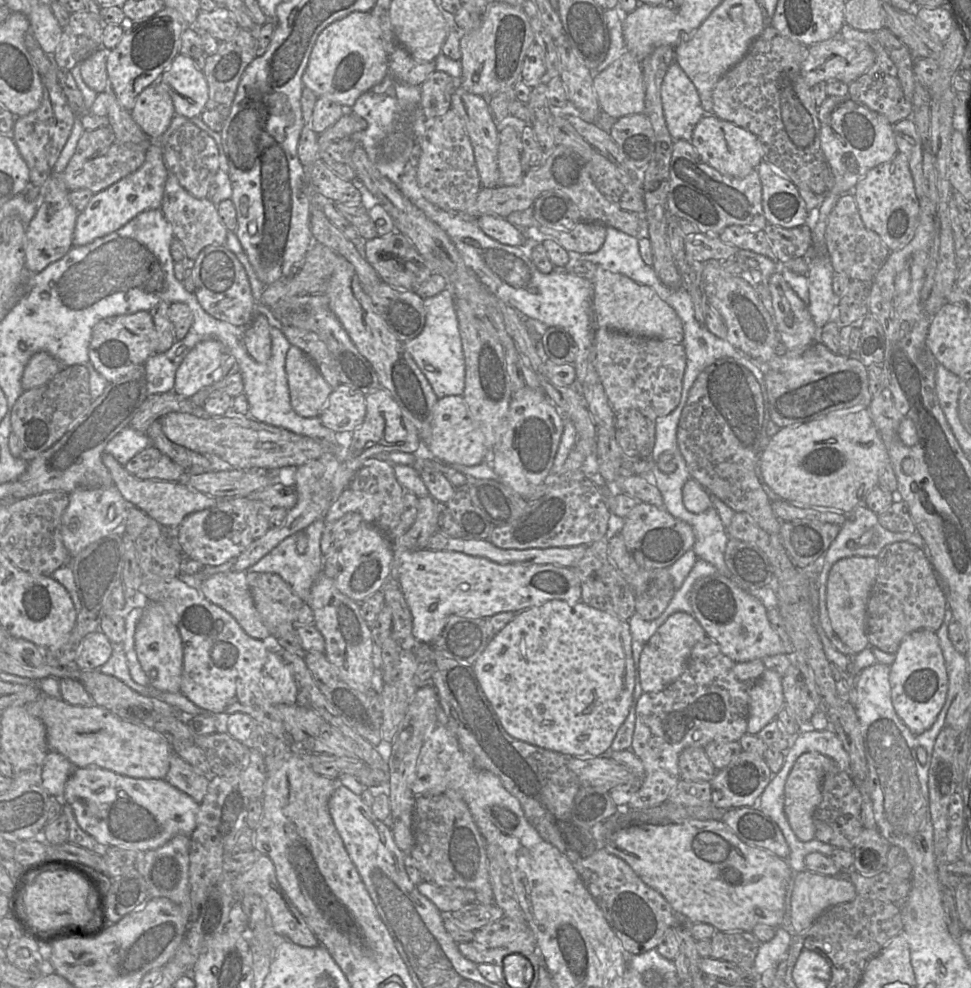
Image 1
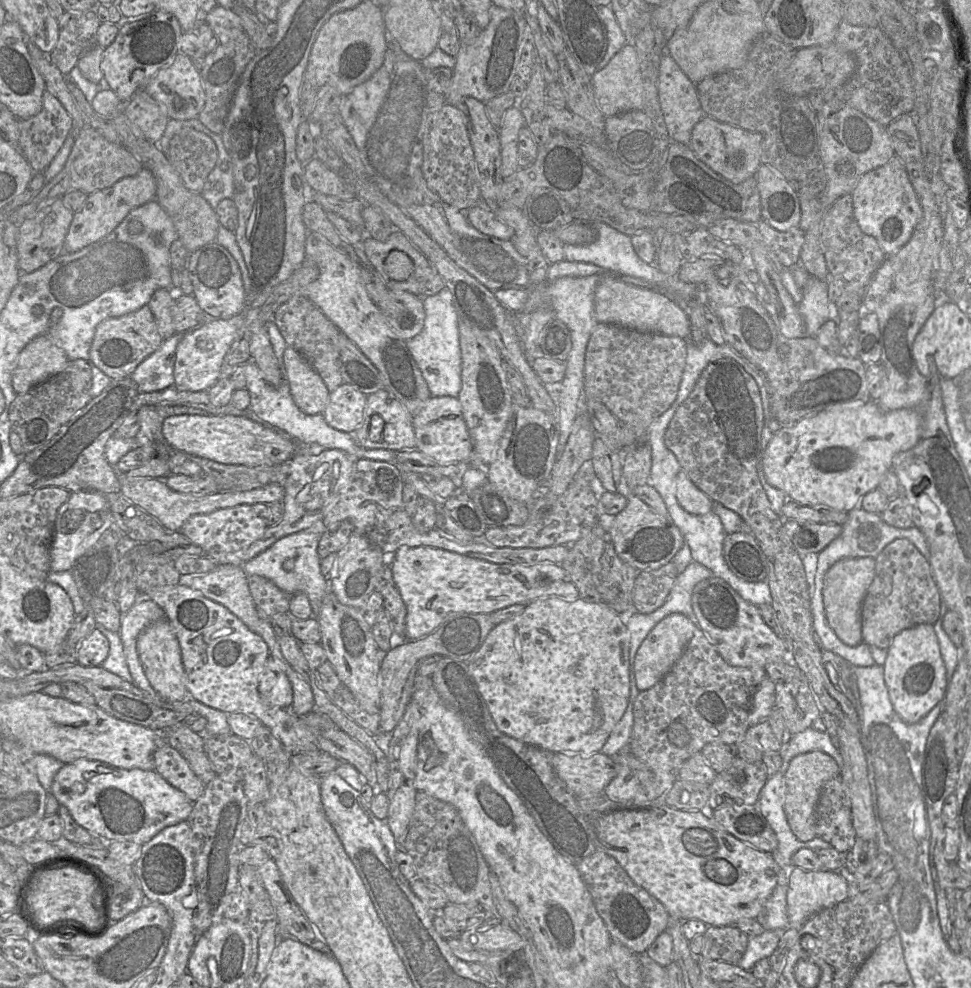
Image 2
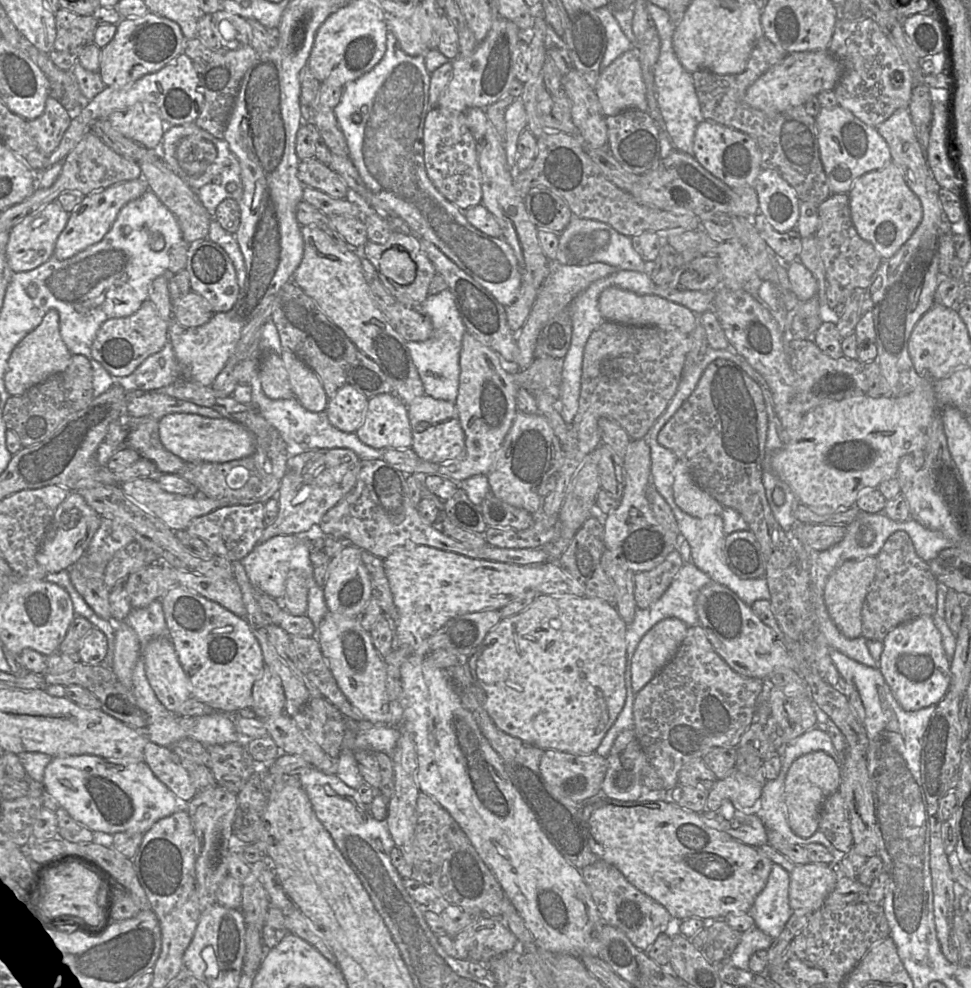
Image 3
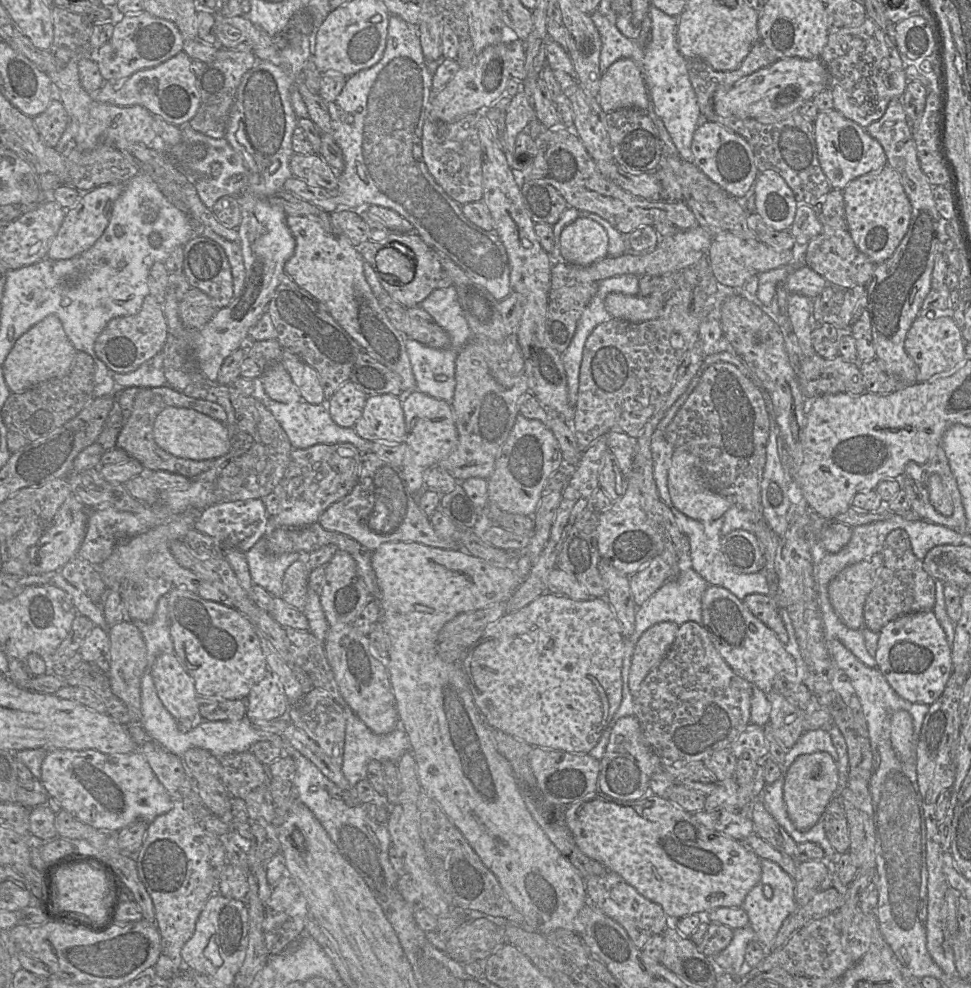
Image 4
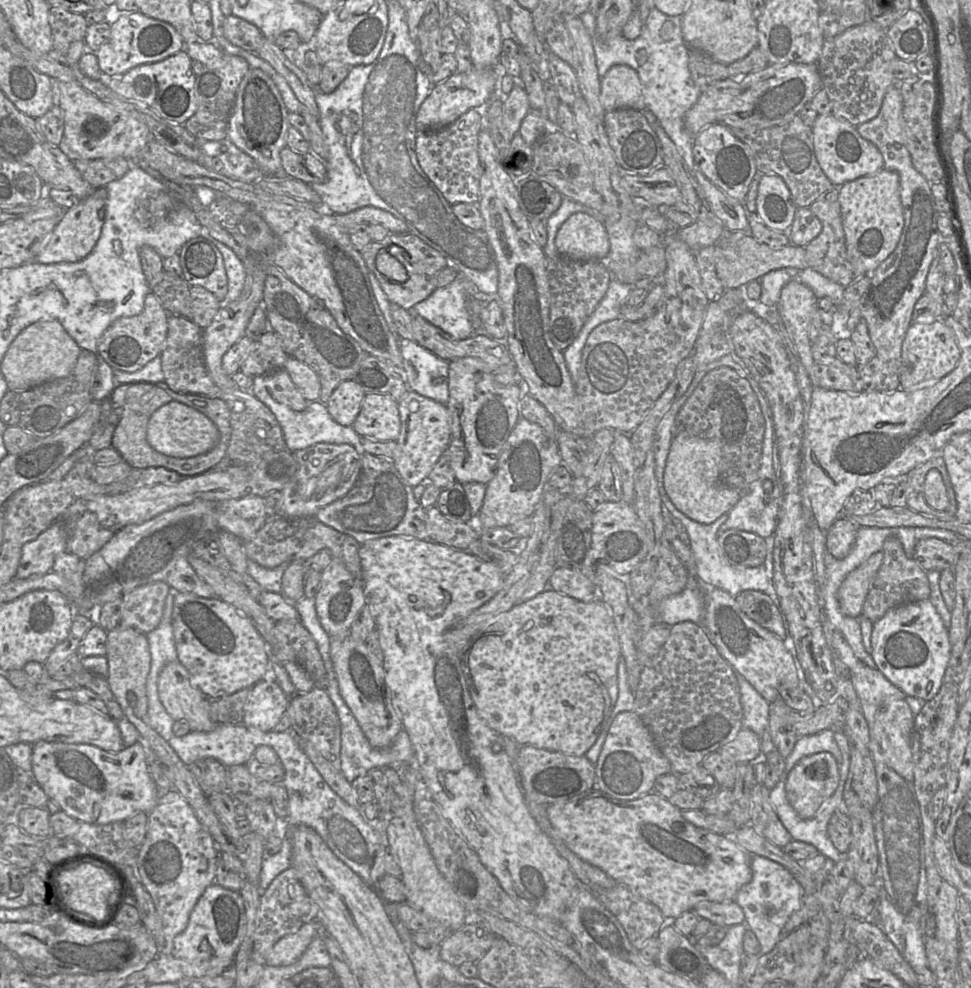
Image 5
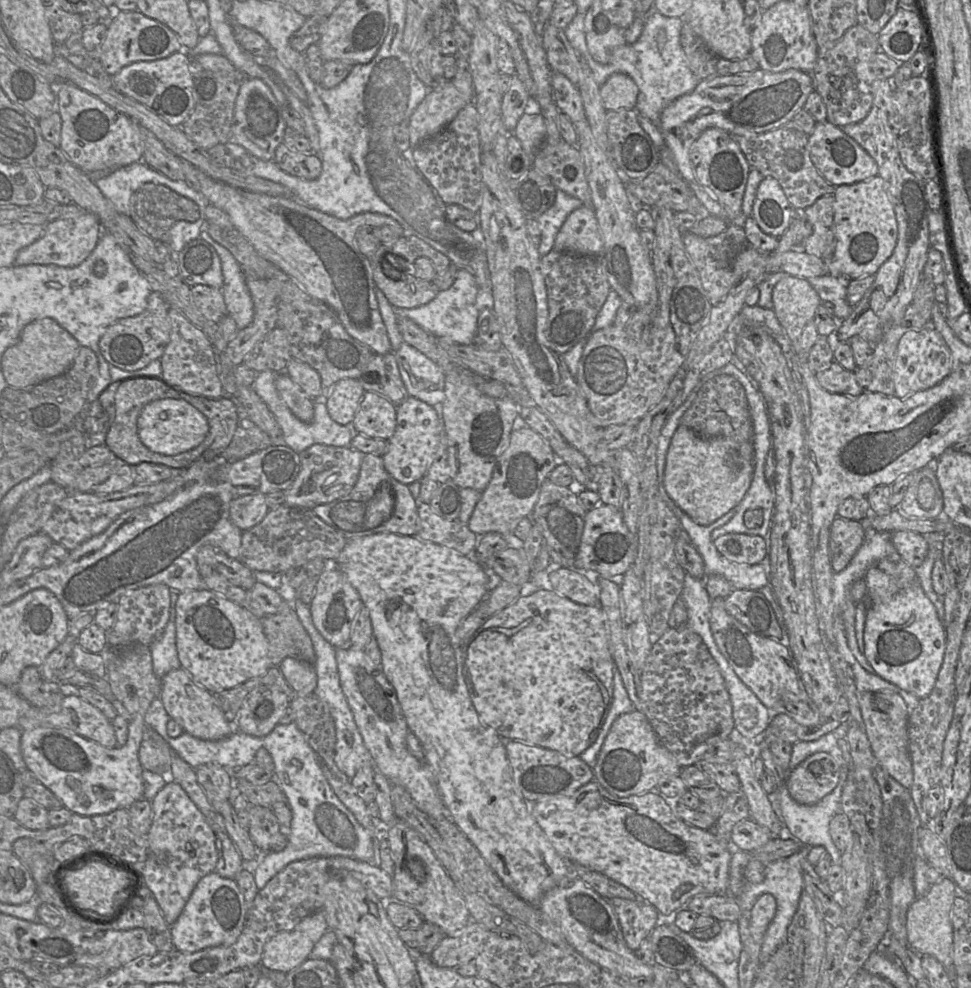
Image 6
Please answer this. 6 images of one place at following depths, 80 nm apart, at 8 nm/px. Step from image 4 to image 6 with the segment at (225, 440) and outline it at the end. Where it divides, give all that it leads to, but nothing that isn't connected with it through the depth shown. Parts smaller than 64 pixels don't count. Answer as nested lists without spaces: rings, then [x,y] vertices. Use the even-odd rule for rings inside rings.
[[[182,399],[155,400],[143,407],[137,420],[138,436],[152,452],[177,455],[199,446],[209,431],[207,418],[195,407]]]

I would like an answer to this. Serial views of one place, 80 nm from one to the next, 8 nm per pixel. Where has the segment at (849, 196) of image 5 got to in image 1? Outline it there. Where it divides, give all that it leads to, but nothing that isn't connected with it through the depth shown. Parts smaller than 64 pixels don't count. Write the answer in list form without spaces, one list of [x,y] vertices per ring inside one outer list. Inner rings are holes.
[[[903,154],[869,170],[855,185],[853,196],[865,228],[876,233],[890,252],[904,247],[913,237],[919,219],[919,202]]]

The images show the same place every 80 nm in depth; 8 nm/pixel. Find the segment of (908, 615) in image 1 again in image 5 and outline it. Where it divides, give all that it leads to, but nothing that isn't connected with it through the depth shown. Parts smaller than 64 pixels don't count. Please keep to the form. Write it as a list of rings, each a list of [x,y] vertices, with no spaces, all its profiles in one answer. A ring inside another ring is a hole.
[[[896,537],[885,539],[882,547],[882,563],[873,579],[863,604],[862,615],[872,623],[878,621],[884,614],[896,606],[929,599],[930,587],[927,571],[913,558],[905,554],[904,548]]]

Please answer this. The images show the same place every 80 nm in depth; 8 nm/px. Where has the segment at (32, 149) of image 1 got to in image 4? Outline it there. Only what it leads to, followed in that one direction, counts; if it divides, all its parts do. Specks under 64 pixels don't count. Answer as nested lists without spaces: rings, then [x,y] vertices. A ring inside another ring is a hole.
[[[59,99],[51,100],[47,109],[33,118],[37,132],[50,147],[56,147],[70,121]]]

